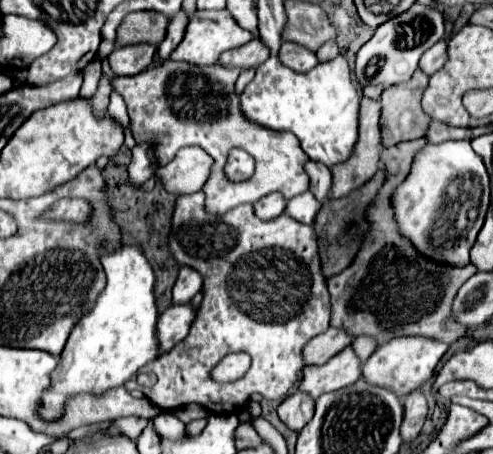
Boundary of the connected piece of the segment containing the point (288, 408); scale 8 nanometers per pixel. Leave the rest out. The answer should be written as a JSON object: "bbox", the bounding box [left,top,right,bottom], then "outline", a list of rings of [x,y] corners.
{"bbox":[279,391,315,431],"outline":[[[295,391],[291,397],[287,397],[279,405],[279,419],[291,429],[291,431],[301,431],[313,417],[315,403],[309,395]]]}

